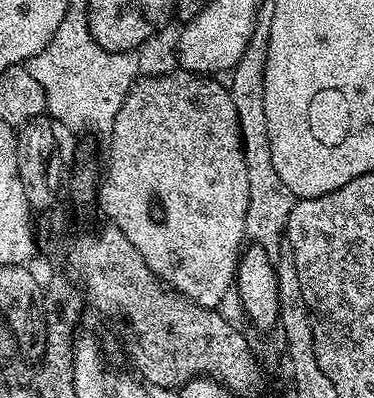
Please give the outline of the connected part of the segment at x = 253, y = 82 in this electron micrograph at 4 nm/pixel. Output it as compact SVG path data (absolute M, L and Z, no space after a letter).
M265 28L254 30L251 40L239 64L235 64L227 85L229 94L239 116L241 125L241 141L245 148L247 160L247 180L251 184L251 196L247 204L247 220L245 221L246 235L256 245L267 251L276 251L277 245L282 245L286 237L285 225L291 216L291 208L295 201L291 188L279 180L279 172L275 172L275 164L271 164L271 144L267 136L267 112L263 112L263 80L267 68L267 44L269 31Z

